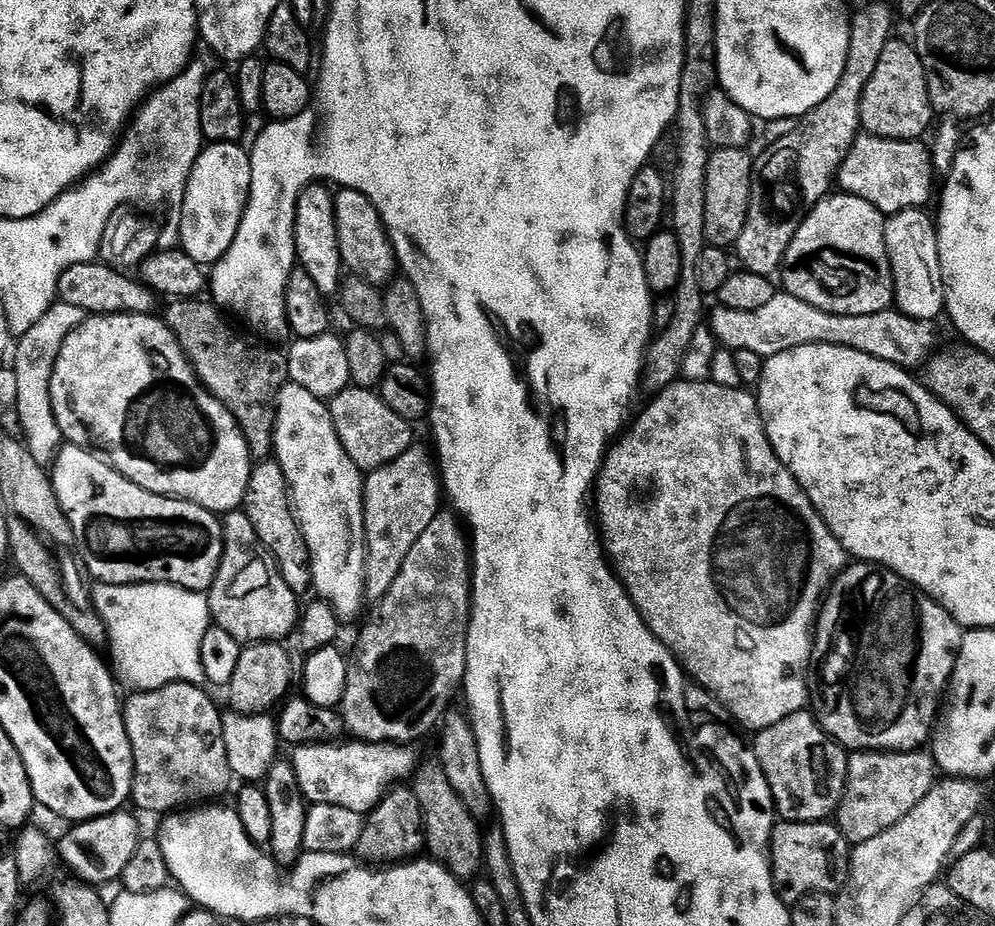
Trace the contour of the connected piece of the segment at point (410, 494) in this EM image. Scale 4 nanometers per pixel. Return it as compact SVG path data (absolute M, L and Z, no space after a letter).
M419 446L406 450L394 462L367 473L364 482L364 525L368 535L368 569L364 590L369 601L379 602L394 586L404 560L434 518L441 515L442 485L434 456Z

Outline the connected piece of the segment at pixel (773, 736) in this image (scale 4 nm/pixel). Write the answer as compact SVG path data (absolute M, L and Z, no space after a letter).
M811 711L796 712L774 726L759 729L755 736L756 757L770 782L777 813L785 821L815 824L837 815L848 788L849 753L824 731Z

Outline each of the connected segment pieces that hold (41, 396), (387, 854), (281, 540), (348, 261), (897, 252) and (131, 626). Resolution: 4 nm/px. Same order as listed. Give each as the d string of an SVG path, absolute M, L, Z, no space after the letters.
M63 302L52 305L52 309L38 321L36 325L19 337L18 347L14 352L14 371L18 378L18 398L16 399L15 415L20 415L20 424L24 427L23 439L26 441L30 454L34 454L34 462L51 469L56 462L56 455L62 447L60 427L52 413L50 384L56 366L56 359L64 345L64 339L84 323L86 314L78 306L70 306Z
M396 786L385 792L372 811L367 813L364 833L354 852L361 861L371 862L376 866L391 866L419 857L425 851L427 843L424 808L418 802L416 793L411 787Z
M275 459L261 460L253 467L246 511L250 522L254 522L254 530L258 530L258 538L262 538L262 542L271 548L282 578L286 578L286 586L290 586L290 590L297 594L309 591L312 588L312 556L308 552L300 524L296 521L296 513L292 510L288 479Z
M354 188L337 191L334 199L340 257L344 259L345 269L373 286L387 285L397 275L395 272L398 272L398 261L378 210L366 196Z
M911 208L889 215L884 222L884 237L888 261L892 267L895 307L915 320L935 321L936 315L945 311L946 289L940 261L938 224L926 213L919 208Z
M99 582L93 583L90 588L92 594L92 603L99 610L101 618L104 620L104 625L108 628L108 640L112 644L112 656L120 663L120 668L124 671L124 676L133 685L136 690L149 692L155 688L161 688L167 684L198 684L203 685L204 667L202 666L202 644L208 633L208 629L213 627L212 611L208 608L208 598L205 593L191 592L185 588L180 588L176 584L102 584Z

